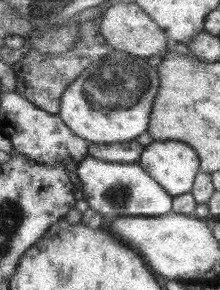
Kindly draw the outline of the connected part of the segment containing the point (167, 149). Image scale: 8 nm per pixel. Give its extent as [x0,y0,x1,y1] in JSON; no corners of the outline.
[139,141,201,197]

